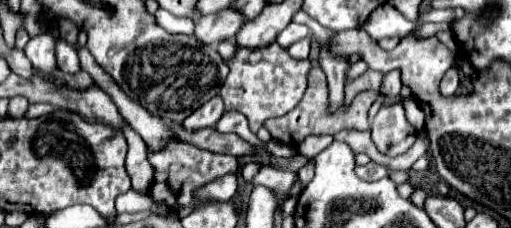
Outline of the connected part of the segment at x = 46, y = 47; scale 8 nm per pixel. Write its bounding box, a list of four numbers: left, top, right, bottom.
[23,34,55,70]

